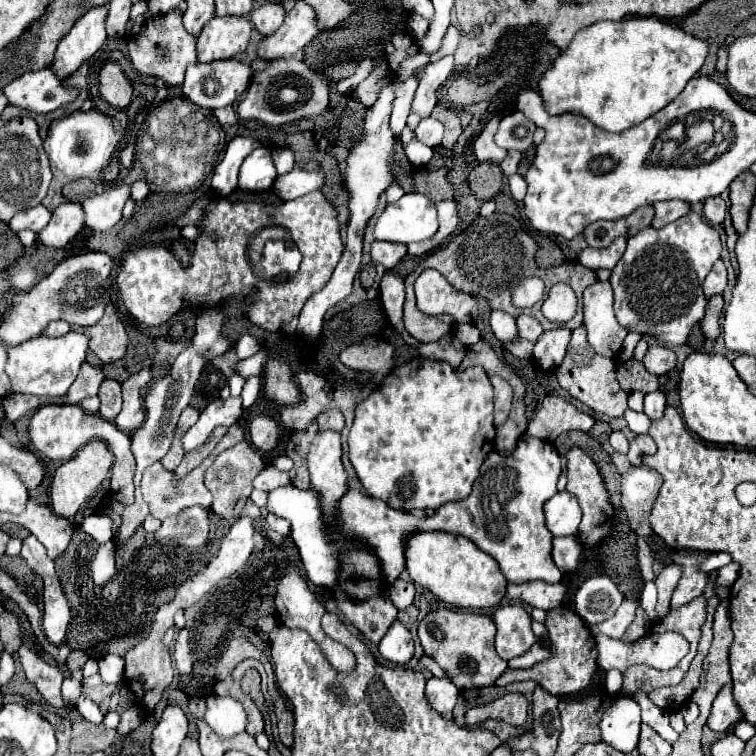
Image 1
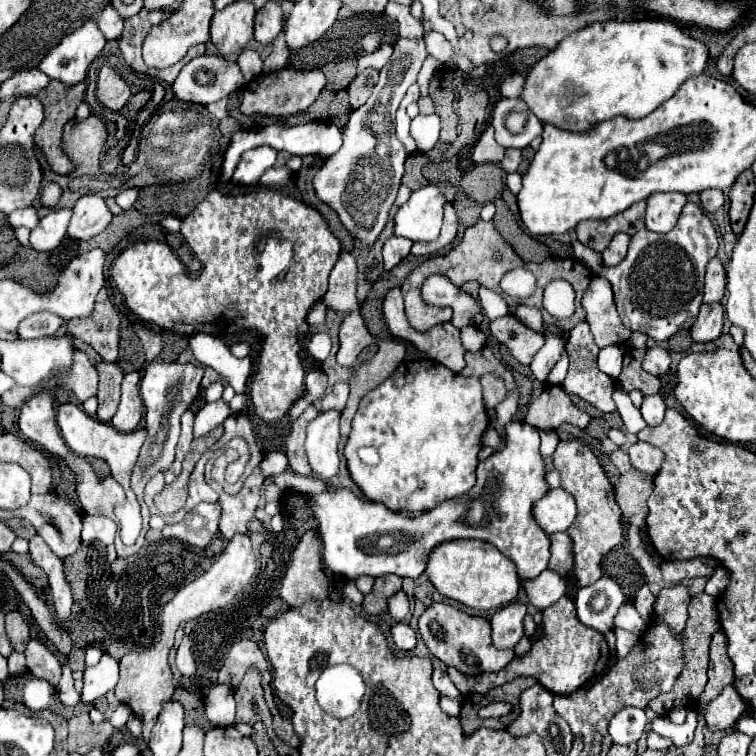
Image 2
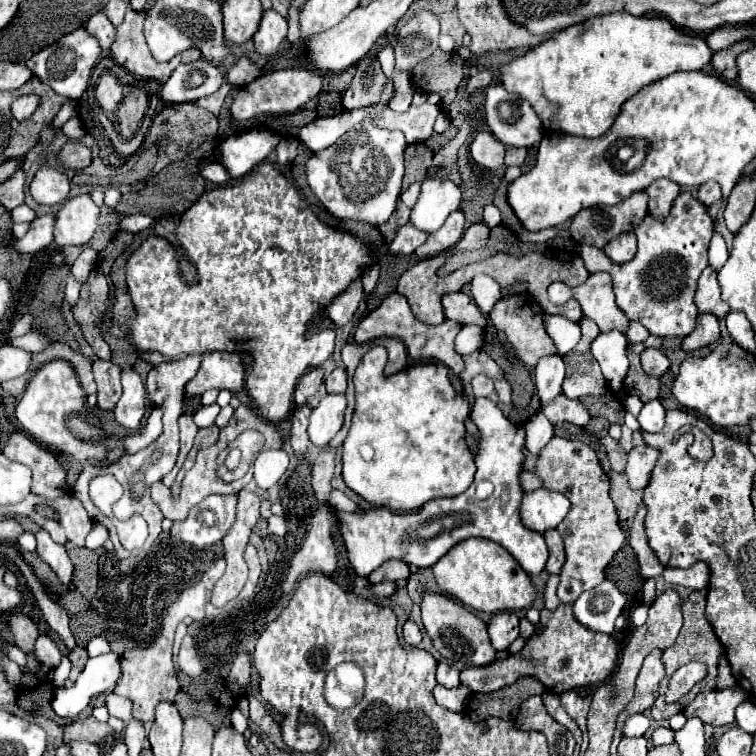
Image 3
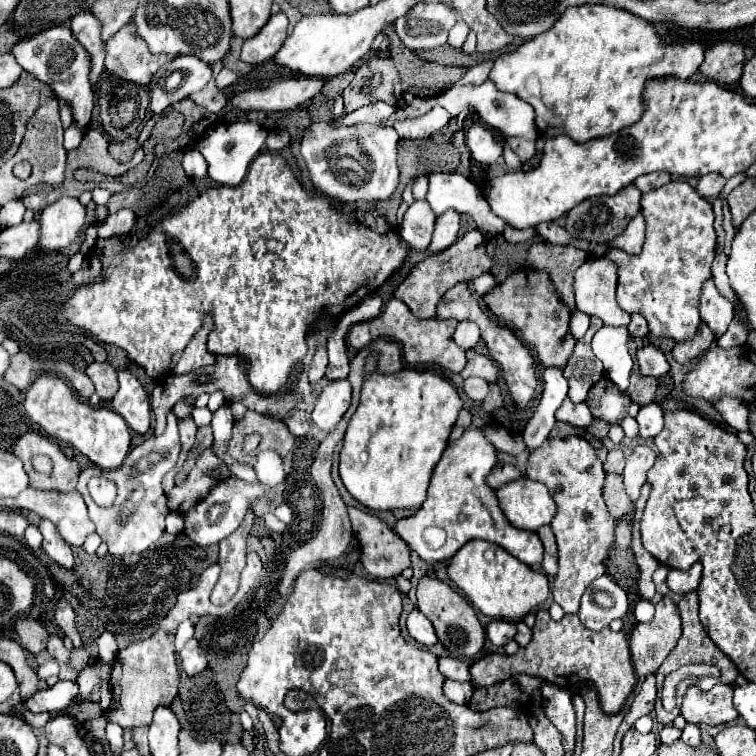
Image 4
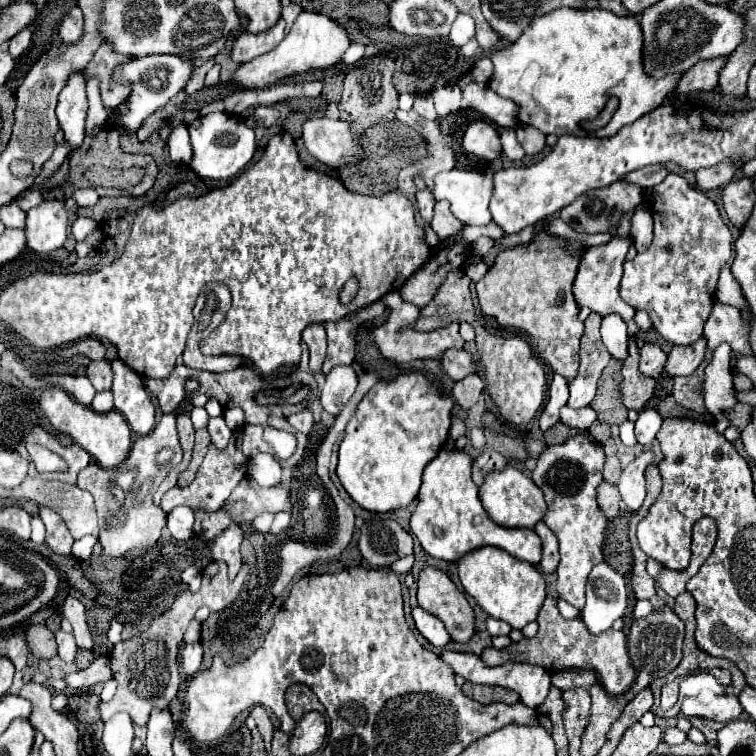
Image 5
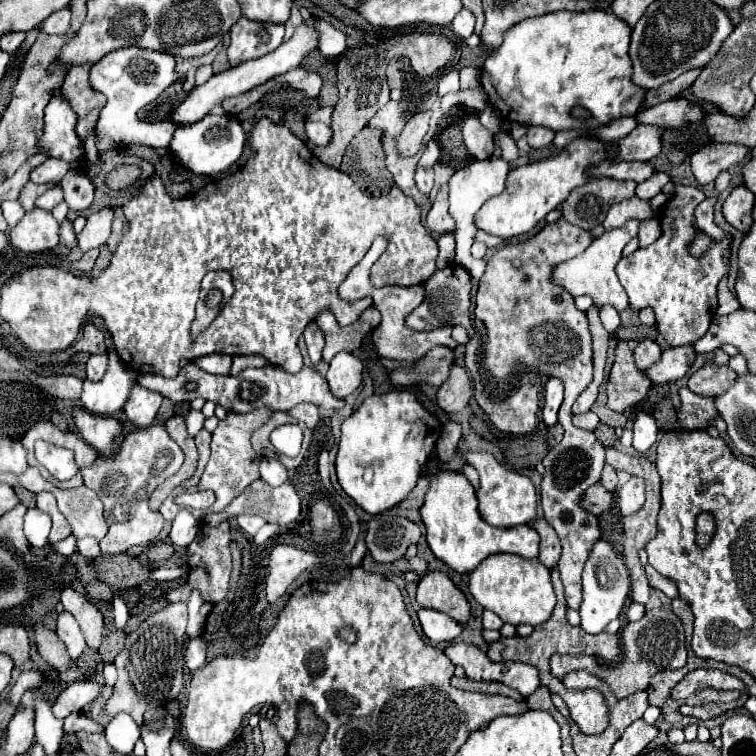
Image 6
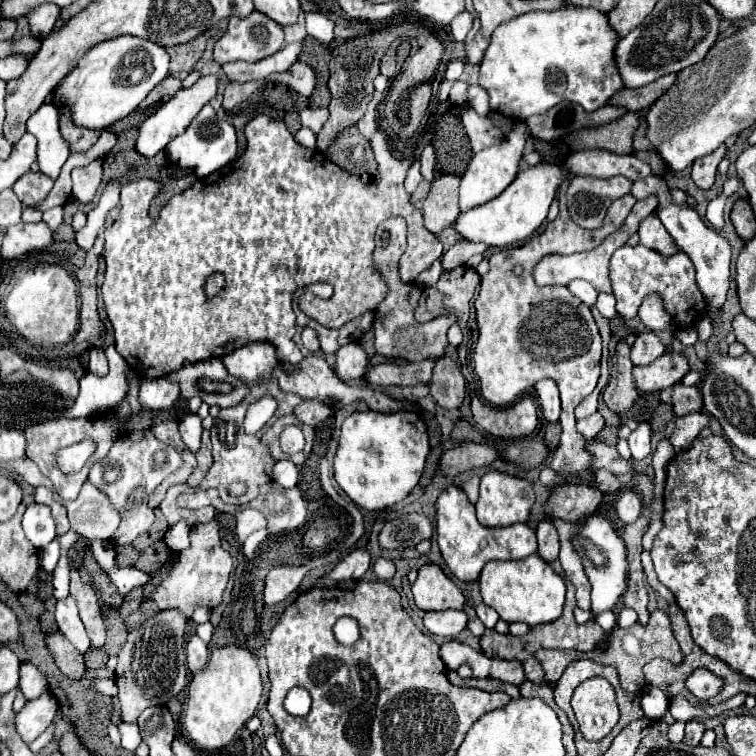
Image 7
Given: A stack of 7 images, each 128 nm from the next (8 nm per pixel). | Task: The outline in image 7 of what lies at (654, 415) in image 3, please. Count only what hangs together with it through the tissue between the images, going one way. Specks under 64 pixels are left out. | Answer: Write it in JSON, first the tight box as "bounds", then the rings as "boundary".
{"bounds":[628,422,650,460],"boundary":[[[642,422],[628,438],[628,446],[630,446],[630,452],[632,452],[632,458],[634,460],[644,460],[646,456],[650,456],[650,426],[646,422]]]}

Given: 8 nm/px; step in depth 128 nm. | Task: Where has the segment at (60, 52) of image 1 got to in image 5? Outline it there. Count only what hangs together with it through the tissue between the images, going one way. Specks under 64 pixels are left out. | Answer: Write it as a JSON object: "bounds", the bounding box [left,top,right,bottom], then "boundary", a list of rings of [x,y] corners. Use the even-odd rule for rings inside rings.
{"bounds":[8,28,88,150],"boundary":[[[30,28],[20,30],[20,32],[18,32],[18,34],[16,34],[16,36],[10,40],[10,46],[8,46],[10,56],[12,56],[12,58],[22,56],[22,54],[28,50],[30,40],[32,40],[32,30],[30,30]],[[76,72],[62,88],[56,106],[58,126],[64,132],[64,140],[70,144],[70,150],[76,150],[84,142],[86,112],[88,112],[86,82],[82,72]]]}

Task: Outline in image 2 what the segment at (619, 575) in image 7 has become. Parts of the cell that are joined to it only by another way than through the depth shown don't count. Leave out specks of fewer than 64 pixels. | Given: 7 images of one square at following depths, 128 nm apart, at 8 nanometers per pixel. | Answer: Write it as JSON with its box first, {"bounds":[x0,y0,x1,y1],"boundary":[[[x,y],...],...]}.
{"bounds":[574,576,624,634],"boundary":[[[604,576],[596,584],[580,588],[574,602],[578,610],[578,620],[606,634],[614,628],[614,616],[624,602],[624,594],[612,578]]]}

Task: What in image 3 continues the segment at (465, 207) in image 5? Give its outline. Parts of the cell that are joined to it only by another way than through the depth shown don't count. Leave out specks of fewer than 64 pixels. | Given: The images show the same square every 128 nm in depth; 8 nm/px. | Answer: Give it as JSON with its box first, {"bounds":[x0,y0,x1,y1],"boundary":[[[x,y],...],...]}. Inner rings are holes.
{"bounds":[410,178,500,234],"boundary":[[[427,178],[422,182],[422,194],[412,208],[410,220],[416,228],[432,234],[445,222],[447,216],[459,209],[462,189],[452,180]],[[488,204],[488,206],[484,208],[484,224],[486,224],[488,228],[494,228],[500,224],[500,212],[498,212],[498,208],[496,208],[494,204]]]}

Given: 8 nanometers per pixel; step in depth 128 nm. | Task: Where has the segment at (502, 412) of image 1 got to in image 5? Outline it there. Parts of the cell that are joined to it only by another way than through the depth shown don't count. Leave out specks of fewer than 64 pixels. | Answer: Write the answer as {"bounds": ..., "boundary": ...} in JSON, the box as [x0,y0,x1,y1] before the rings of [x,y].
{"bounds":[450,374,484,410],"boundary":[[[468,374],[462,380],[454,382],[454,386],[450,390],[450,396],[454,398],[454,402],[460,408],[468,410],[470,406],[474,406],[478,402],[482,390],[484,390],[484,380],[478,374]]]}

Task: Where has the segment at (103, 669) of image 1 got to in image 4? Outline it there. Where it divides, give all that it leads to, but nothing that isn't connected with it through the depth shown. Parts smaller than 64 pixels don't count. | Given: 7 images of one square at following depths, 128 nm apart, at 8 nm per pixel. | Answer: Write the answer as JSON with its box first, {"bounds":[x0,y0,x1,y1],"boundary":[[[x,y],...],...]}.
{"bounds":[14,682,78,714],"boundary":[[[58,682],[52,688],[40,690],[36,696],[28,698],[26,702],[16,702],[14,710],[18,714],[24,714],[26,710],[34,712],[34,714],[36,712],[46,712],[46,710],[64,712],[76,696],[78,696],[76,682]]]}

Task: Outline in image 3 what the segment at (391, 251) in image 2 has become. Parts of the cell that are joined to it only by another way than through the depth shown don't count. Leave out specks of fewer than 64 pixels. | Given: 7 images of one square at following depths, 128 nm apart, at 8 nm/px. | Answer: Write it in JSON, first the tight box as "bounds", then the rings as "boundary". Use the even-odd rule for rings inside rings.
{"bounds":[362,222,430,295],"boundary":[[[408,222],[398,230],[390,250],[392,250],[392,254],[412,254],[420,244],[424,244],[428,240],[428,236],[430,236],[428,232],[422,232],[412,222]],[[375,264],[362,276],[362,286],[366,294],[371,295],[379,279],[380,265]]]}

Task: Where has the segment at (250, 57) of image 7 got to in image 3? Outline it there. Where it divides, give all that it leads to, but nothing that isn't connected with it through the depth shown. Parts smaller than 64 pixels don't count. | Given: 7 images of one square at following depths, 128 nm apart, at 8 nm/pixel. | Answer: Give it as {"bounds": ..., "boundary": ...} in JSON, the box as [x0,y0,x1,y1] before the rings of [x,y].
{"bounds":[252,10,288,56],"boundary":[[[266,10],[262,16],[262,22],[260,22],[260,28],[252,38],[256,52],[262,56],[276,54],[278,46],[286,38],[286,32],[288,32],[286,18],[280,16],[276,10]]]}

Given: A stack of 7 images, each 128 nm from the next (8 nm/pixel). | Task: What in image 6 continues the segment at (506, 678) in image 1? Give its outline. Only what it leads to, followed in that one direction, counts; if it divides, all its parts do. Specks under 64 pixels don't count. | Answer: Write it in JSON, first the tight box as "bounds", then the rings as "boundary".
{"bounds":[488,578,620,686],"boundary":[[[560,578],[552,580],[554,588],[556,588],[556,596],[558,596],[558,604],[554,608],[554,614],[548,622],[540,624],[534,628],[534,632],[528,638],[520,638],[520,636],[512,636],[512,638],[500,638],[496,642],[490,644],[488,648],[488,658],[492,662],[524,662],[524,664],[532,664],[538,668],[540,672],[540,680],[542,686],[548,682],[550,676],[550,668],[548,668],[548,660],[554,654],[590,654],[596,658],[602,658],[606,664],[616,664],[620,660],[620,636],[618,634],[588,634],[582,628],[574,628],[570,626],[568,618],[566,618],[566,600],[564,600],[564,590],[562,590],[562,582]]]}

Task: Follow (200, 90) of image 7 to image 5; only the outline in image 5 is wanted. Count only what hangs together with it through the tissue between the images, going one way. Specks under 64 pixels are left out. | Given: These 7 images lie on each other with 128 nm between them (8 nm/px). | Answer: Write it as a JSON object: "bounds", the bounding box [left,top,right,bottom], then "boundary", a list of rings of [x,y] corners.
{"bounds":[230,12,350,90],"boundary":[[[302,12],[294,26],[290,28],[290,32],[286,34],[286,38],[278,44],[276,50],[240,64],[232,76],[230,76],[230,84],[236,84],[242,90],[260,90],[264,86],[270,86],[282,78],[294,76],[294,74],[302,74],[314,68],[328,68],[338,64],[340,54],[350,46],[350,38],[348,34],[340,28],[340,24],[336,24],[334,20],[330,20],[324,14],[316,14],[316,12]]]}

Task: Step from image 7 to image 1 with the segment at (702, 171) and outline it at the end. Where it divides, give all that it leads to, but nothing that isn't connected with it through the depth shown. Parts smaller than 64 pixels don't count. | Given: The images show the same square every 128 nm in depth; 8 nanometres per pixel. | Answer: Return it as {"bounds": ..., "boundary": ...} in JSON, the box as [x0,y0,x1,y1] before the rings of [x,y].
{"bounds":[704,196,726,224],"boundary":[[[720,196],[704,200],[704,216],[708,218],[708,222],[722,224],[724,222],[724,214],[726,214],[726,202]]]}

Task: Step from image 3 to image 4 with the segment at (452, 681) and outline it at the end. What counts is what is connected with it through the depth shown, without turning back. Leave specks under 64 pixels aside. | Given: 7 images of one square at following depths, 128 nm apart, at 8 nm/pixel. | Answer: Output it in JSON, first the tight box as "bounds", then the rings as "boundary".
{"bounds":[440,658,470,682],"boundary":[[[440,658],[440,672],[456,682],[470,682],[470,664],[460,658]]]}

